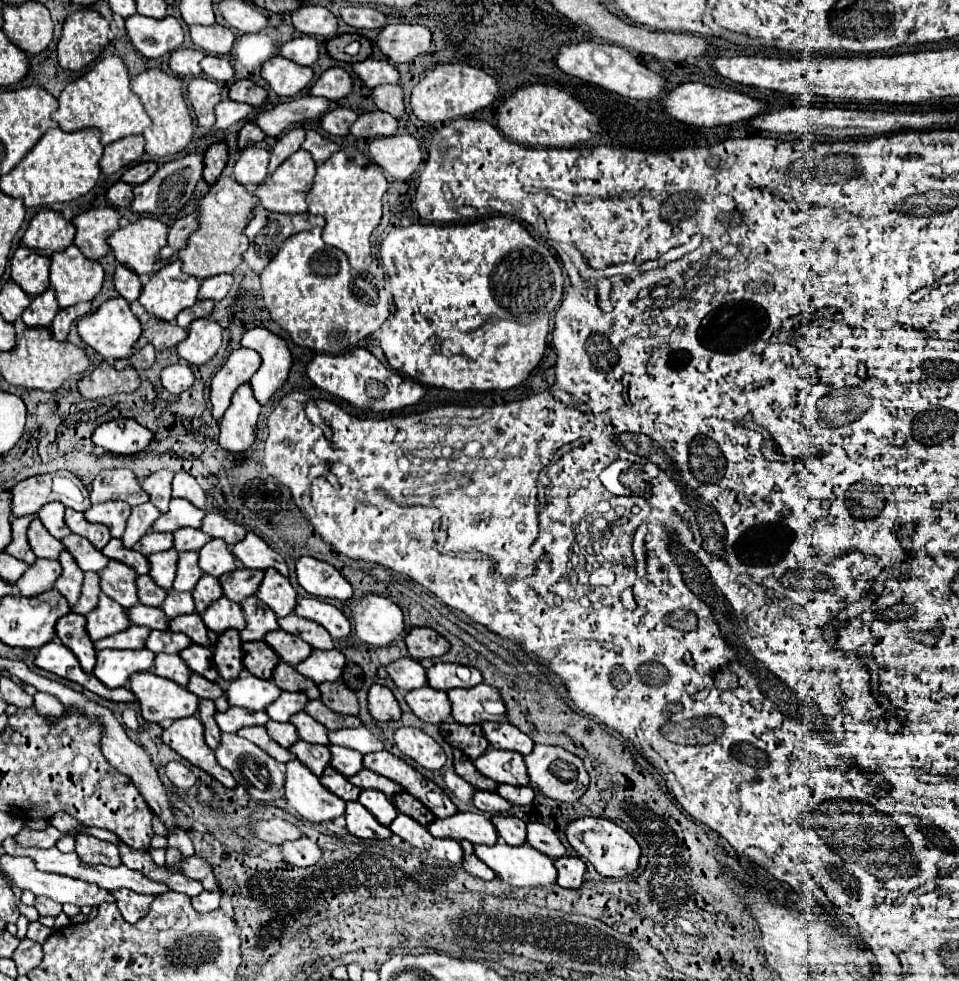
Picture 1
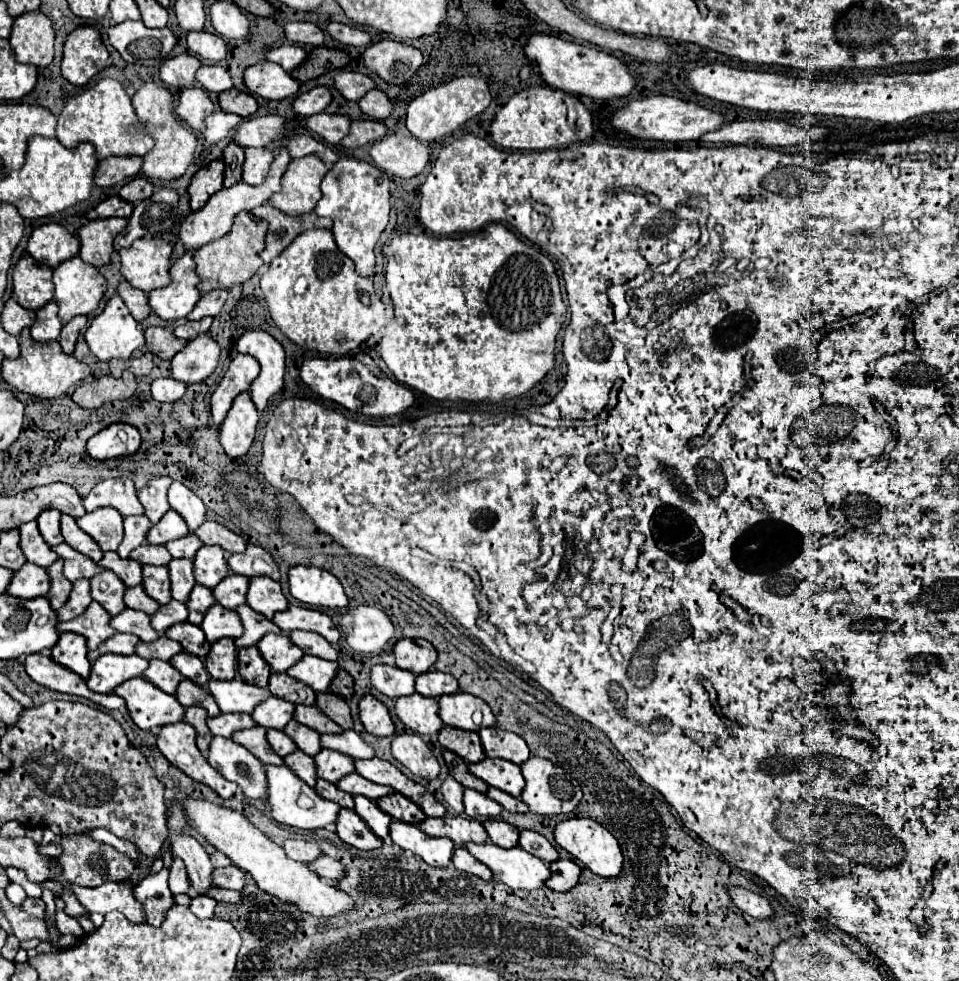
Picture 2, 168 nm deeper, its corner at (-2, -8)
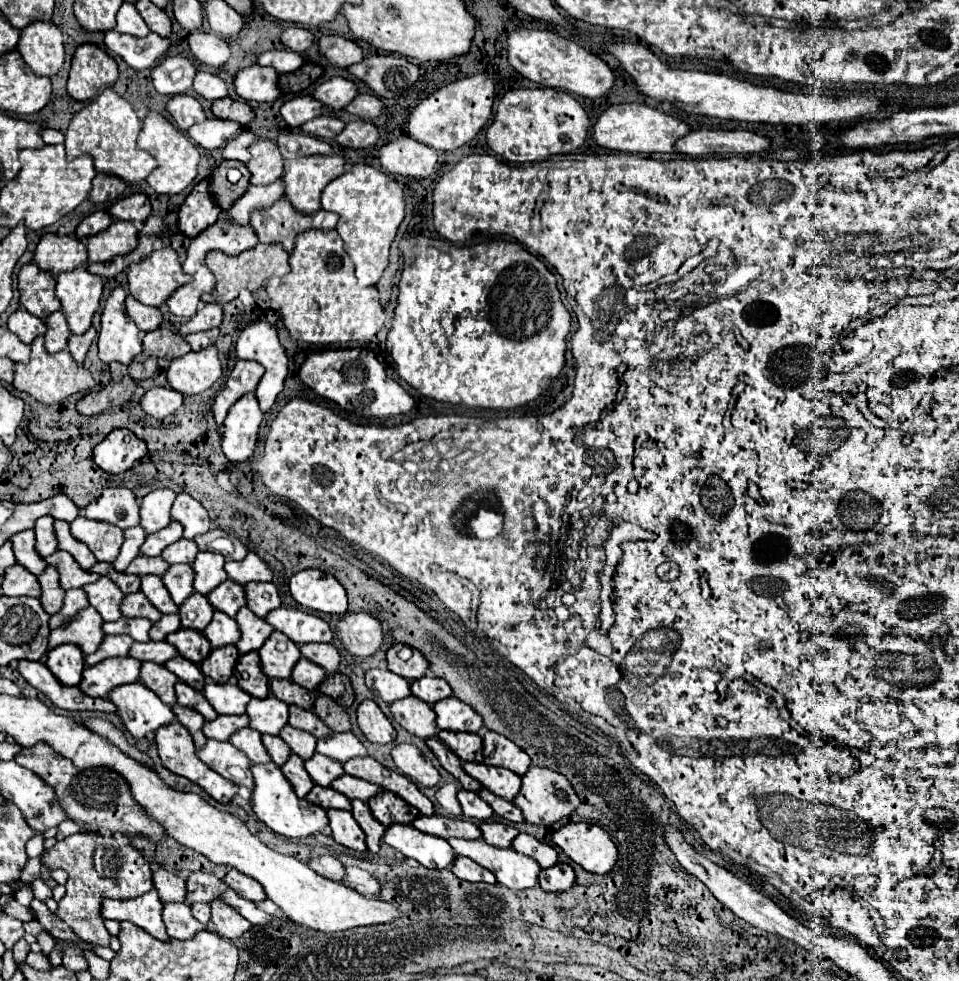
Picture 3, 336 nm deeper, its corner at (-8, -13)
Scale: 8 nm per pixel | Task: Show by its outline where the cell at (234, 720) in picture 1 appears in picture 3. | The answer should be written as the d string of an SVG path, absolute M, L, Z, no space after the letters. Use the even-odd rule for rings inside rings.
M247 714L219 716L213 722L205 722L203 732L205 732L207 738L213 738L213 740L229 740L233 732L237 732L237 730L241 730L245 726L249 726L249 716Z

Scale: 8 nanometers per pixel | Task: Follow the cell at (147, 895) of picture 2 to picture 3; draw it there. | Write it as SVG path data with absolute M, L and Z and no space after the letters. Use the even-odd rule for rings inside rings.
M163 902L163 922L167 934L177 940L189 940L195 936L195 932L207 928L193 918L191 908L183 902Z

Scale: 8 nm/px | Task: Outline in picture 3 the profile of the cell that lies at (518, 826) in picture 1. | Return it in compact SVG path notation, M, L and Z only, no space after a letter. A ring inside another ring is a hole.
M481 822L479 828L483 832L483 838L497 848L511 848L513 838L519 834L513 826L507 826L501 822Z

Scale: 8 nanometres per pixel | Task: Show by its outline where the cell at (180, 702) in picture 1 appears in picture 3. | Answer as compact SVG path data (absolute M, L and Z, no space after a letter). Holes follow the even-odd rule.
M141 682L117 686L109 694L109 700L119 708L125 728L135 738L143 738L149 732L155 732L157 728L177 720L171 706L157 700L157 696L153 696L153 692L149 692L149 688L145 688ZM129 712L133 718L129 718Z

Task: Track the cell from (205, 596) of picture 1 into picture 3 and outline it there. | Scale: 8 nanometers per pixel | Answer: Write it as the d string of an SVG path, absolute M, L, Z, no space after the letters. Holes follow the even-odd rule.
M191 594L179 608L181 614L181 626L183 628L193 628L193 630L203 630L209 620L213 618L213 606L209 604L207 596L203 594Z

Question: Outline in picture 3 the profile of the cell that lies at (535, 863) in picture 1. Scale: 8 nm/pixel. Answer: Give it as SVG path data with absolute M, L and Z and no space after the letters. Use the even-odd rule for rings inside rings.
M449 838L447 842L459 856L467 856L475 860L479 866L491 870L497 882L509 886L511 890L525 890L537 886L541 866L533 858L515 852L513 848L499 850L495 846L489 846L485 840Z

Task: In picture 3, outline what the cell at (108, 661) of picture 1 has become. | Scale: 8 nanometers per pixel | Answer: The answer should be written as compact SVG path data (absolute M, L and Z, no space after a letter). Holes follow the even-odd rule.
M127 656L127 658L109 658L101 664L87 666L81 680L81 690L93 698L107 698L109 692L121 684L137 682L141 674L141 662Z

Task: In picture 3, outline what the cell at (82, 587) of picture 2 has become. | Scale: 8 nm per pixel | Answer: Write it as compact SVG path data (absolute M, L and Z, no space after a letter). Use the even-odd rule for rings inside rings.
M77 588L77 590L67 590L65 594L65 604L61 608L61 612L53 614L49 620L49 628L55 630L59 626L63 626L65 622L69 622L77 612L81 612L83 608L89 606L89 600L85 600L85 590Z

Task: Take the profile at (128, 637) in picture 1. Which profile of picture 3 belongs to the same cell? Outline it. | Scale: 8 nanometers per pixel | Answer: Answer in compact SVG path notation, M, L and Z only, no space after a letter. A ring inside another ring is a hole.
M105 636L103 644L99 646L99 650L95 654L85 656L85 664L87 666L95 666L97 662L105 660L105 658L113 658L113 656L129 656L129 648L133 646L133 638L131 636Z

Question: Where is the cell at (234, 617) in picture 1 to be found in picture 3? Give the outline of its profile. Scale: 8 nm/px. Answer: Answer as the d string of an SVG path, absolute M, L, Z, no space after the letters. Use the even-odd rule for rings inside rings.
M215 610L213 620L203 630L203 634L207 636L207 640L211 642L213 648L219 648L219 646L227 646L227 644L237 644L241 630L237 628L237 622L233 618Z

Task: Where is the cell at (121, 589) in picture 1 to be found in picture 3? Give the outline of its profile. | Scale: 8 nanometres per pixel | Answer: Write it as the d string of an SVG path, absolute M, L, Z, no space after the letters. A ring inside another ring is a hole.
M99 578L95 584L87 584L83 588L89 596L91 606L97 608L105 622L121 618L121 600L125 594L109 578Z

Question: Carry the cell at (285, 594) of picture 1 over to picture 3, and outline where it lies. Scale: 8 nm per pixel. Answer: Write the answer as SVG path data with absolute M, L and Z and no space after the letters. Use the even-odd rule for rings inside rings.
M249 582L245 584L245 592L247 592L247 606L259 618L265 618L271 610L281 606L279 592L271 582Z

